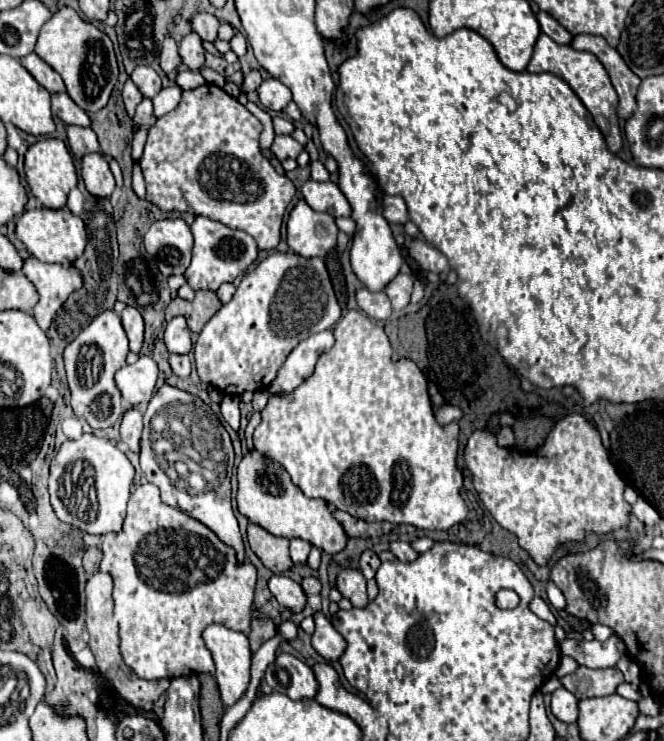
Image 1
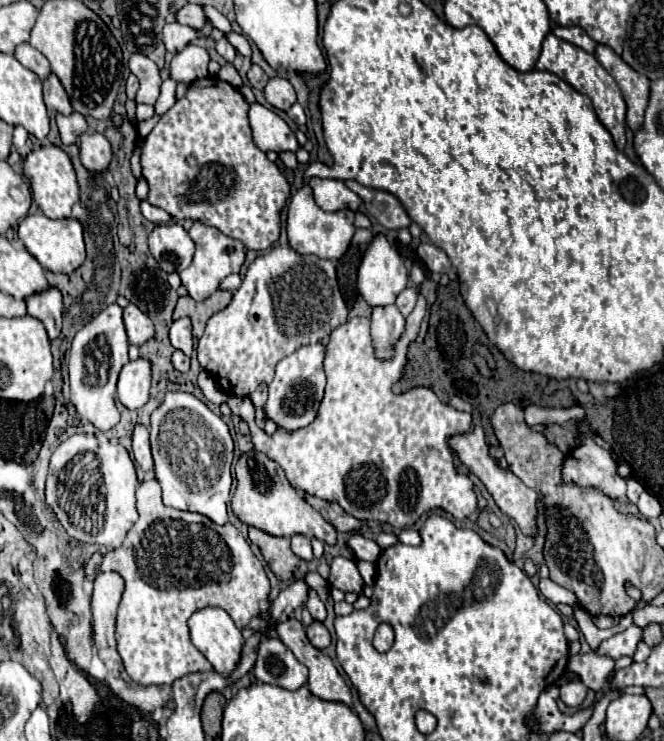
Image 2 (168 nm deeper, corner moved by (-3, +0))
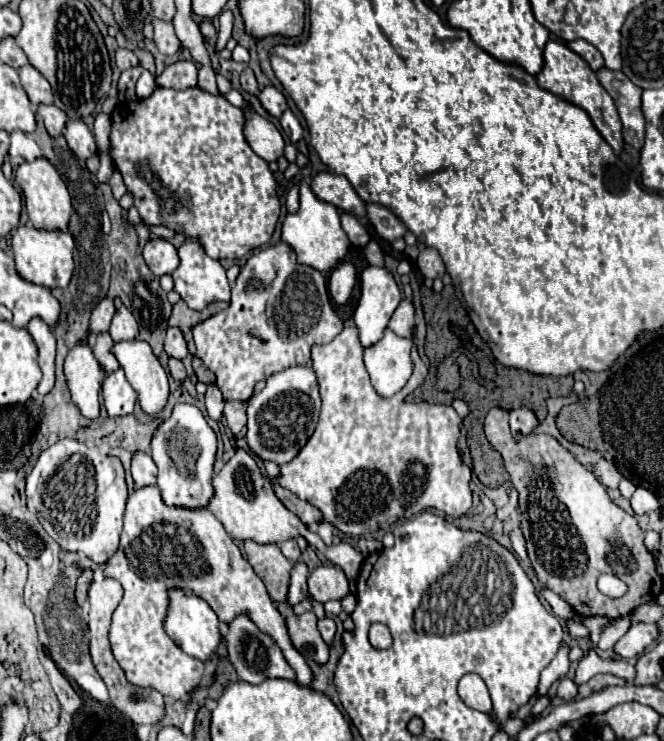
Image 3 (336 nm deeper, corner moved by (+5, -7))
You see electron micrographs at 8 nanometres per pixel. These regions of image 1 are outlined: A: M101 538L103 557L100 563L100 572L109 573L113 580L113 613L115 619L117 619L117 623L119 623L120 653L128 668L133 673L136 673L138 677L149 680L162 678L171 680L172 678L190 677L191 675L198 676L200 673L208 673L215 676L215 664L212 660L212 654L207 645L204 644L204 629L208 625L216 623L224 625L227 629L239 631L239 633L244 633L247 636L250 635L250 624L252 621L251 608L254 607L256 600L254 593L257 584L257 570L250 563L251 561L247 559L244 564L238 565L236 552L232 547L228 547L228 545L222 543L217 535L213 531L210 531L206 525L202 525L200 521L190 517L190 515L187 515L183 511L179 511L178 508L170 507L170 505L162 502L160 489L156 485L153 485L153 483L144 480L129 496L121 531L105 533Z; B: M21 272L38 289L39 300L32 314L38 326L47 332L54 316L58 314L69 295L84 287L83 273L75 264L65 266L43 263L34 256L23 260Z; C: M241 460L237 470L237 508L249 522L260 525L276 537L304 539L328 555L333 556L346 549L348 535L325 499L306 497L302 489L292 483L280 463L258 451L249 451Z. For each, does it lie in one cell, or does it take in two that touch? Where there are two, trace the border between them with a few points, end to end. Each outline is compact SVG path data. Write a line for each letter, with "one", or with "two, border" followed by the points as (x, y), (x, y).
A: one
B: one
C: one

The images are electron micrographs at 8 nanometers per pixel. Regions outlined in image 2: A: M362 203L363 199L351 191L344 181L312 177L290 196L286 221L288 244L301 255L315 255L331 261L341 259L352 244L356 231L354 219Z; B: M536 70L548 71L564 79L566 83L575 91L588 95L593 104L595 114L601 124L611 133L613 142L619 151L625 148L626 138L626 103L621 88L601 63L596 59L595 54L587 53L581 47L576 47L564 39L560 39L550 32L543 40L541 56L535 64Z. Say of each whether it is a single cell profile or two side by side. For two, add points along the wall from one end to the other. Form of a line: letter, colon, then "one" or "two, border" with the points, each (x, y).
A: two, border (308, 183), (314, 200), (322, 208), (328, 211), (350, 208), (355, 212)
B: one

